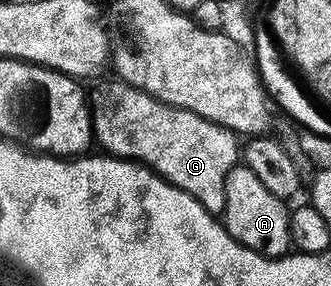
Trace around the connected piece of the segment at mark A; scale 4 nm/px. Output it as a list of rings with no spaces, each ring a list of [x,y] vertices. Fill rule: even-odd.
[[[244,162],[227,174],[227,186],[223,186],[224,201],[220,219],[227,234],[235,238],[247,250],[255,250],[260,256],[288,256],[293,248],[291,222],[289,221],[290,205],[284,199],[267,190],[253,169]]]

